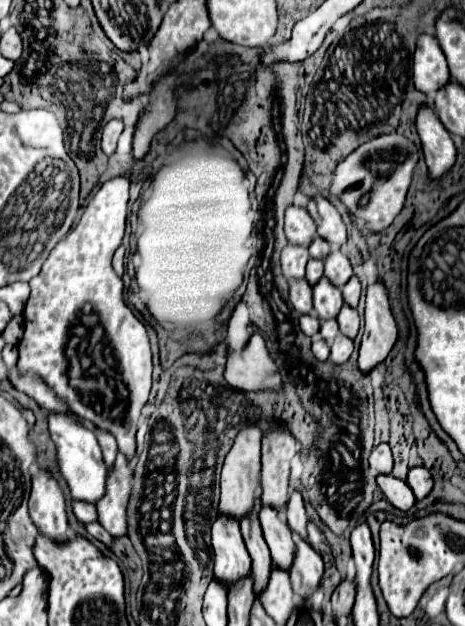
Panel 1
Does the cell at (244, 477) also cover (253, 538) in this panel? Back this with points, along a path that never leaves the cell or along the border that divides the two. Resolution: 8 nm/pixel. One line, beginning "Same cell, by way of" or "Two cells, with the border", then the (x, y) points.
Two cells, with the border (240, 521), (244, 517), (249, 517), (252, 514), (252, 511), (255, 509), (255, 502), (257, 501), (257, 498), (259, 498)

